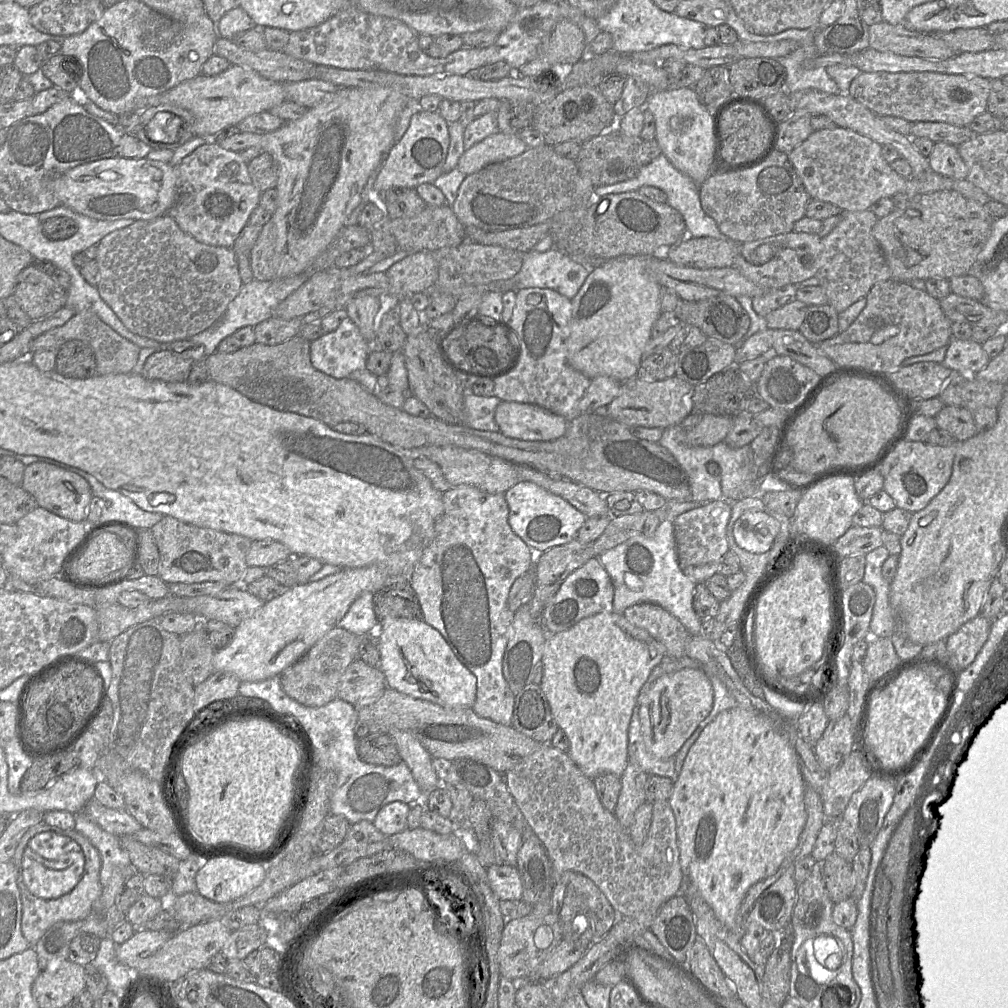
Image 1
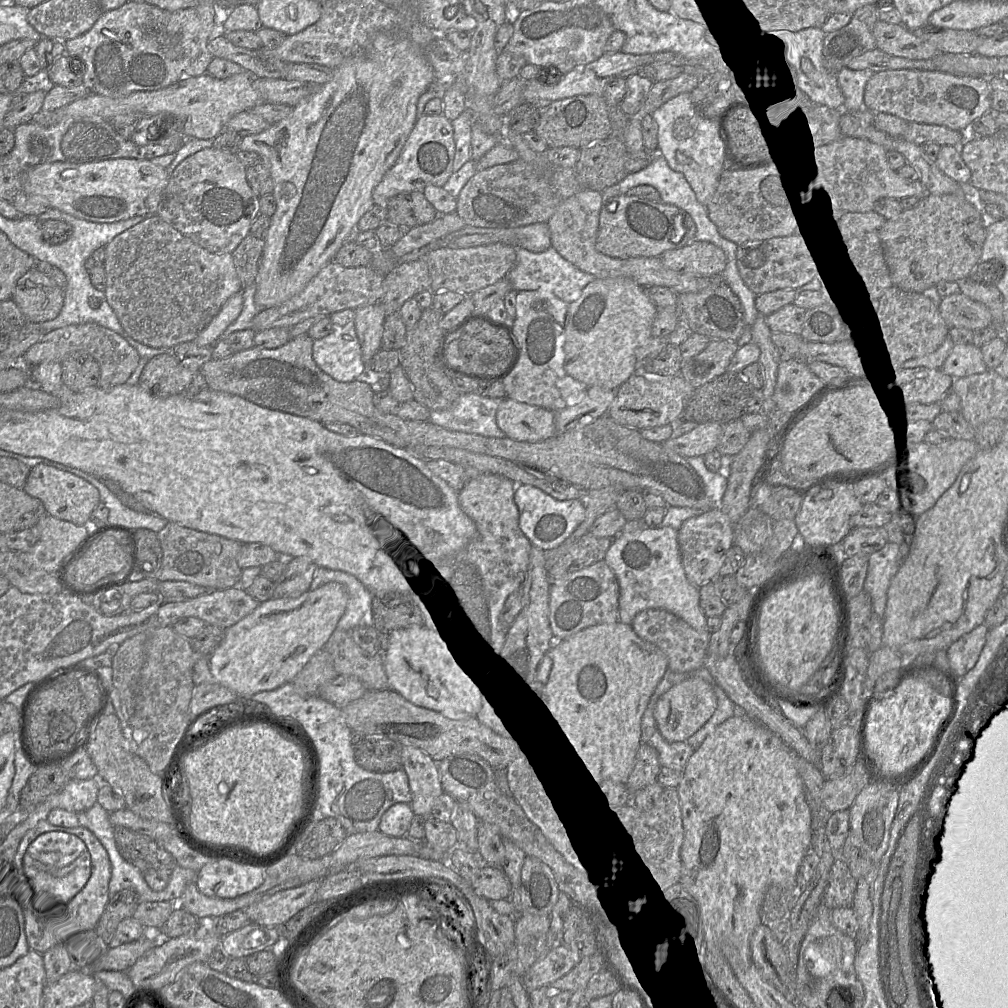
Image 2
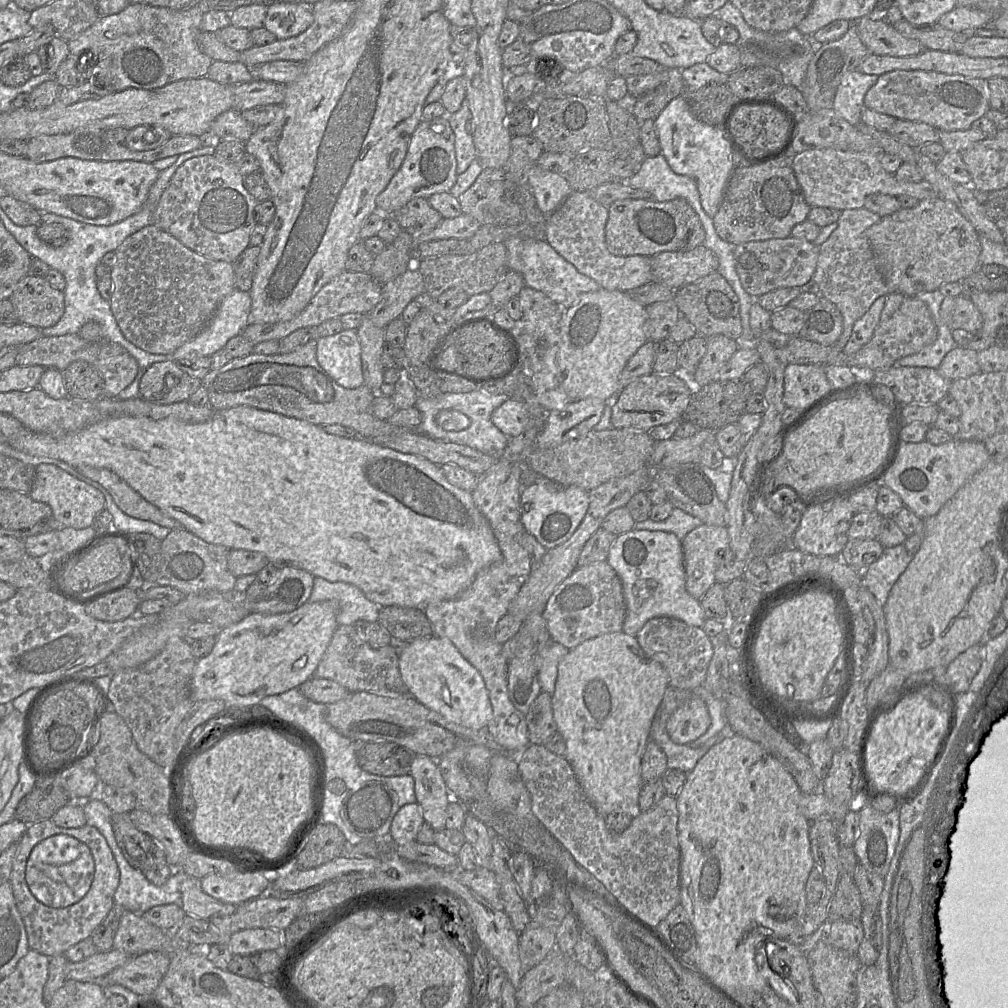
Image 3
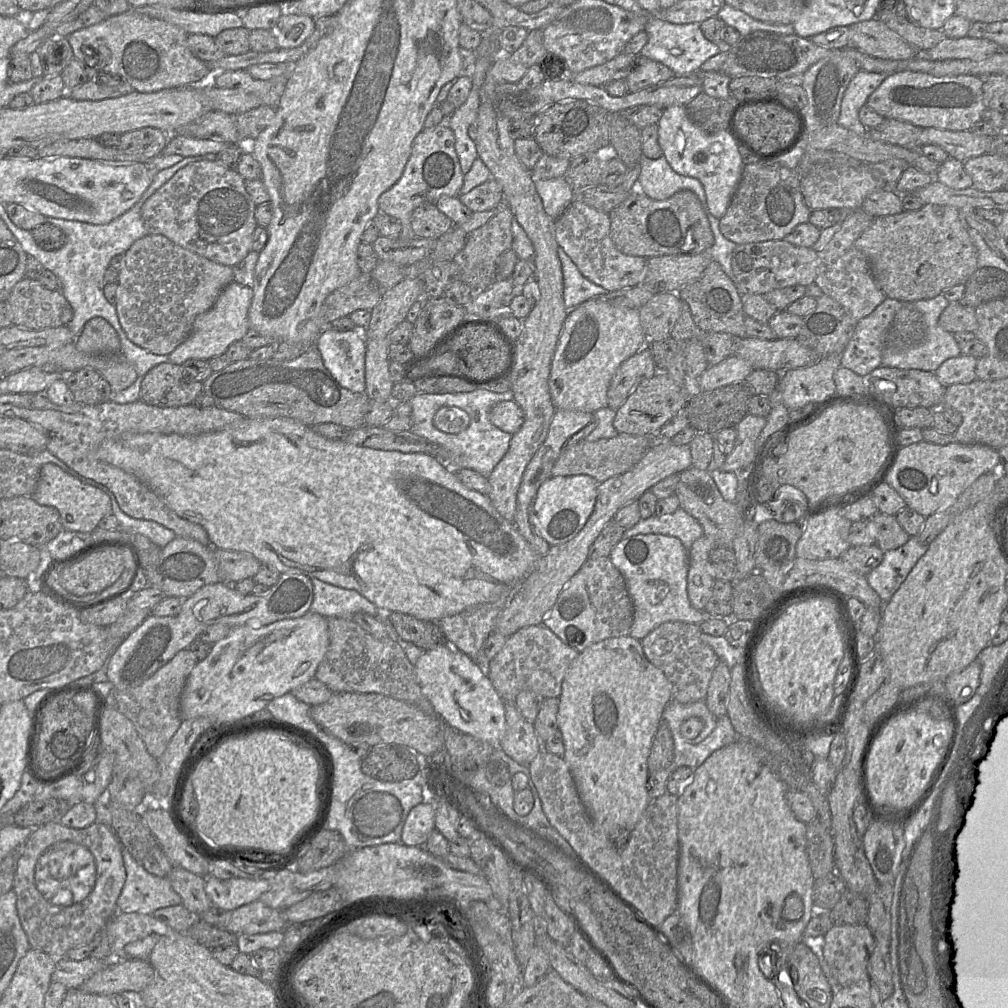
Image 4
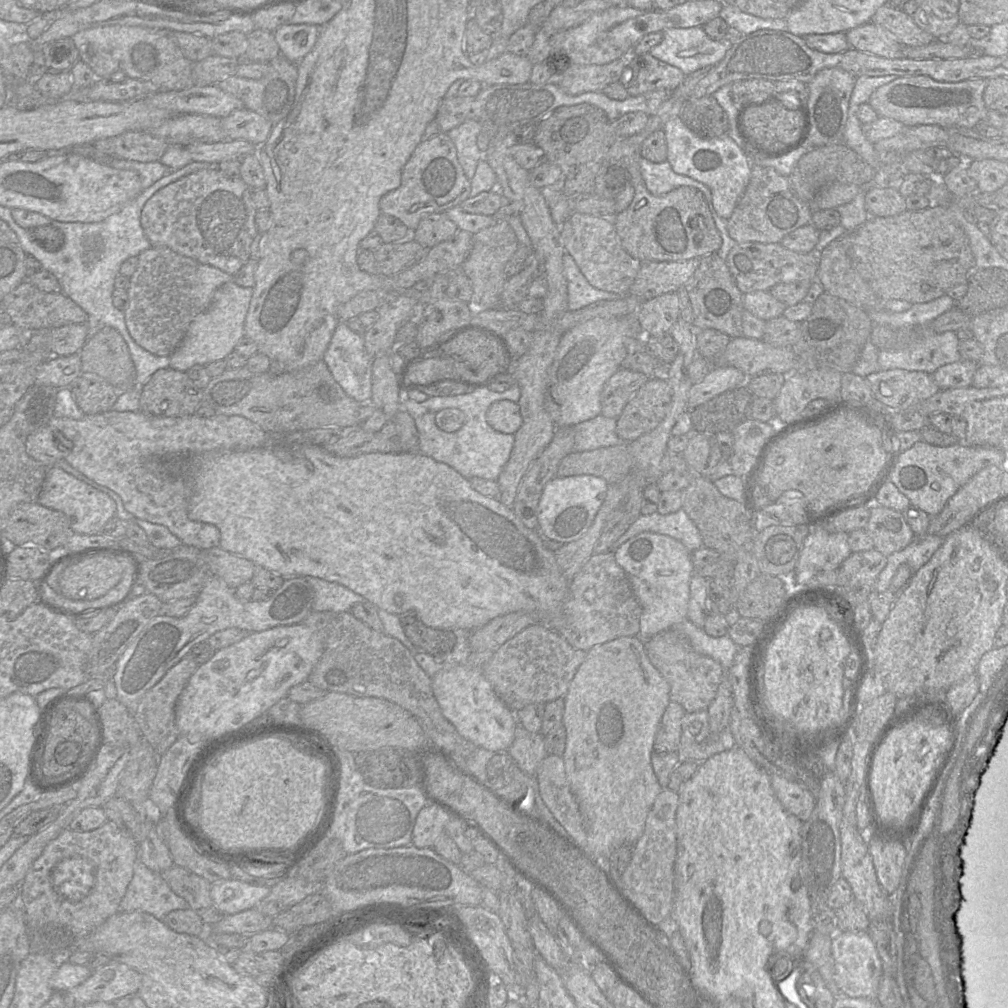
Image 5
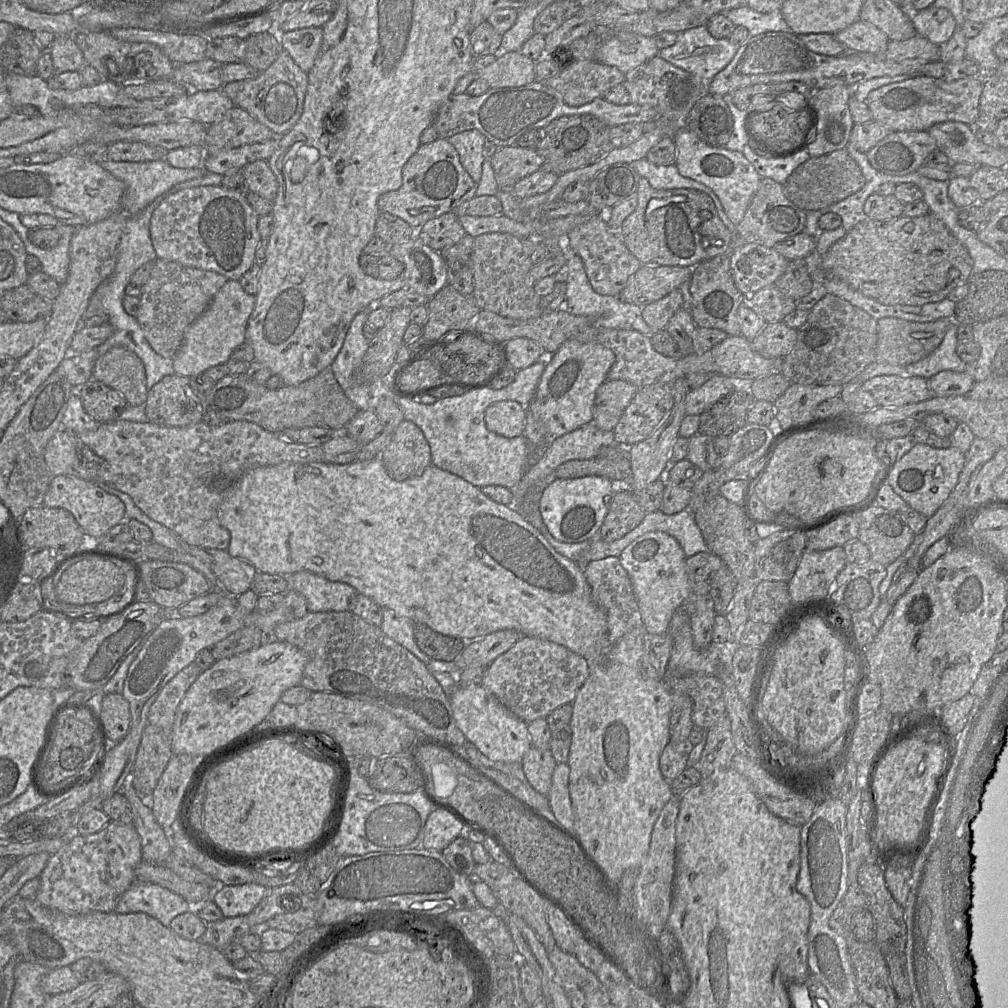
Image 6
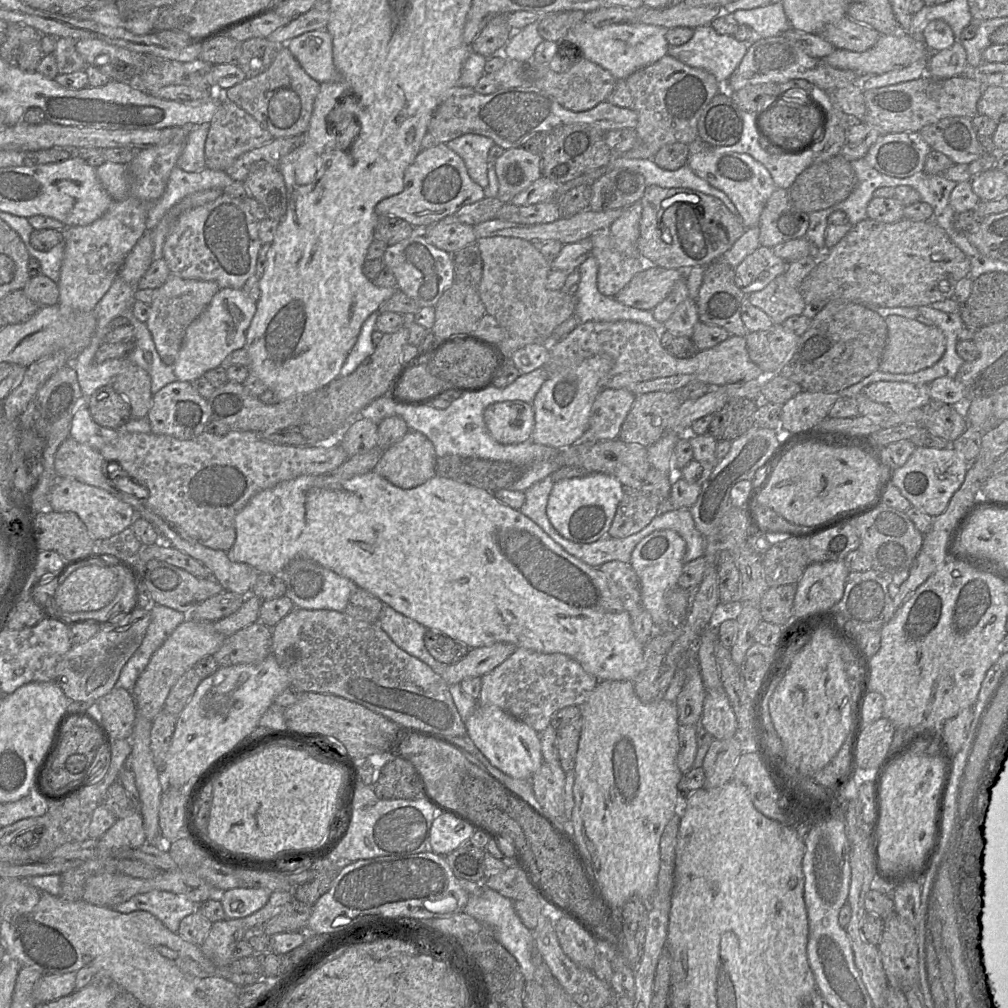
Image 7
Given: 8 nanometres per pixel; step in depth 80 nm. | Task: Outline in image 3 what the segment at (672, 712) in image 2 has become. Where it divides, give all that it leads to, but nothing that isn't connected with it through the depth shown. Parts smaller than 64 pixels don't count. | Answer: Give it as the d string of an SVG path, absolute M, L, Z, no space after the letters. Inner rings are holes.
M692 697L671 715L667 731L677 744L689 744L702 736L711 724L711 716L706 702Z

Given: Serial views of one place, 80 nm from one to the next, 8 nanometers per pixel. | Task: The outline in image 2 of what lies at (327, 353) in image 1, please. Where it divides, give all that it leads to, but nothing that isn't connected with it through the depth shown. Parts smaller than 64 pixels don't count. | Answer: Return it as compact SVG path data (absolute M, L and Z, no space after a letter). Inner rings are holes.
M355 323L335 326L327 336L314 340L313 360L334 380L351 382L367 376Z

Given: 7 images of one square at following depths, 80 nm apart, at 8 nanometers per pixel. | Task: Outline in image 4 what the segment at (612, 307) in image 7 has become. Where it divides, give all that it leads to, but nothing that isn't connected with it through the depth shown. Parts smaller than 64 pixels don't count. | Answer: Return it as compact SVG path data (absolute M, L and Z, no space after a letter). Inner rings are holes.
M558 248L558 257L563 273L563 298L567 310L573 310L583 302L609 293L603 287L585 278L562 248Z

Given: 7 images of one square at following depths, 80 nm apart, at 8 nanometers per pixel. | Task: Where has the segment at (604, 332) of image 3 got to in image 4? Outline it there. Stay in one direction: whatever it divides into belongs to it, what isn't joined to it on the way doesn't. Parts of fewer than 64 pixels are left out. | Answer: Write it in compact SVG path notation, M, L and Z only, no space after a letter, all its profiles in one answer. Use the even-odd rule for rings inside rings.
M589 299L569 310L553 355L549 393L556 410L594 413L608 406L607 392L620 365L647 346L638 309Z

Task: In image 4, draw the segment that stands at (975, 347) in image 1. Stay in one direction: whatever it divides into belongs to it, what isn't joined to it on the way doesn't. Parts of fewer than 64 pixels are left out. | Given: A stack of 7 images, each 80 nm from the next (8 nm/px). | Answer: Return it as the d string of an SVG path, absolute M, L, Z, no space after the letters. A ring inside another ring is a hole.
M960 354L944 361L935 374L945 387L953 384L967 384L977 379L977 360L973 356Z

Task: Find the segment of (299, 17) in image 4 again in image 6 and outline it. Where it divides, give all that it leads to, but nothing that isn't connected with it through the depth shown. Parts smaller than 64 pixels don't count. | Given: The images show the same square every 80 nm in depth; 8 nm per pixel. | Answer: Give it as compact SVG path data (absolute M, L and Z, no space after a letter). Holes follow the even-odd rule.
M321 27L303 28L280 33L283 50L286 51L301 70L308 73L319 55L323 30Z

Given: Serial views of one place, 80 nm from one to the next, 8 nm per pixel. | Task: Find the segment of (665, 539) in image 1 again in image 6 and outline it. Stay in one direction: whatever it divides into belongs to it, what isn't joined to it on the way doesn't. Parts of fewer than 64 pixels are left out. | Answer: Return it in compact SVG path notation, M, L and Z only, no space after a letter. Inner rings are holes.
M648 532L631 542L618 559L632 582L646 632L666 633L674 611L685 604L691 593L687 557L680 543L665 532Z

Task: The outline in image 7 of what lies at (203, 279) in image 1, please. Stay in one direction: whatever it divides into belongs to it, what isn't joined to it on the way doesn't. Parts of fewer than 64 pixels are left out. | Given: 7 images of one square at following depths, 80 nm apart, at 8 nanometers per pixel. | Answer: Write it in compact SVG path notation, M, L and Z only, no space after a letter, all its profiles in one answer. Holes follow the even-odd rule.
M170 272L165 283L152 291L146 325L165 364L174 367L186 329L203 312L219 289L215 281L184 279Z

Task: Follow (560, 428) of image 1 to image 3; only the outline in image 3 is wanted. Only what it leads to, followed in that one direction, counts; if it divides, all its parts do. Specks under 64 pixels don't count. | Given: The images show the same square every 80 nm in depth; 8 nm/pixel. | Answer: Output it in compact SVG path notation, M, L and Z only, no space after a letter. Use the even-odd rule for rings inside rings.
M509 398L492 412L491 421L506 436L514 438L530 426L530 413L520 399Z

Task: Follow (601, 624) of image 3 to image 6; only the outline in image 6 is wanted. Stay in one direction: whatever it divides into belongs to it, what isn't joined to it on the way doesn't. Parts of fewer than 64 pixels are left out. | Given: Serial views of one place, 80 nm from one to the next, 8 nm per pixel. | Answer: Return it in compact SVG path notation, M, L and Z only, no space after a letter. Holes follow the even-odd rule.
M610 556L590 561L583 565L583 574L590 586L592 600L606 615L608 637L612 644L616 643L625 633L642 626L632 582L618 557Z

